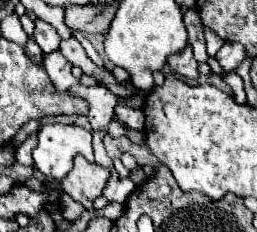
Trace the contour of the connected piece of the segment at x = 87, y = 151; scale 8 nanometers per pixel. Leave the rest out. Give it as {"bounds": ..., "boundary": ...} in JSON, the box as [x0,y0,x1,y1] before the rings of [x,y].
{"bounds":[32,123,94,181],"boundary":[[[52,123],[38,131],[38,145],[32,151],[32,159],[42,175],[60,181],[70,171],[76,155],[94,161],[92,133],[88,129],[80,125]]]}

